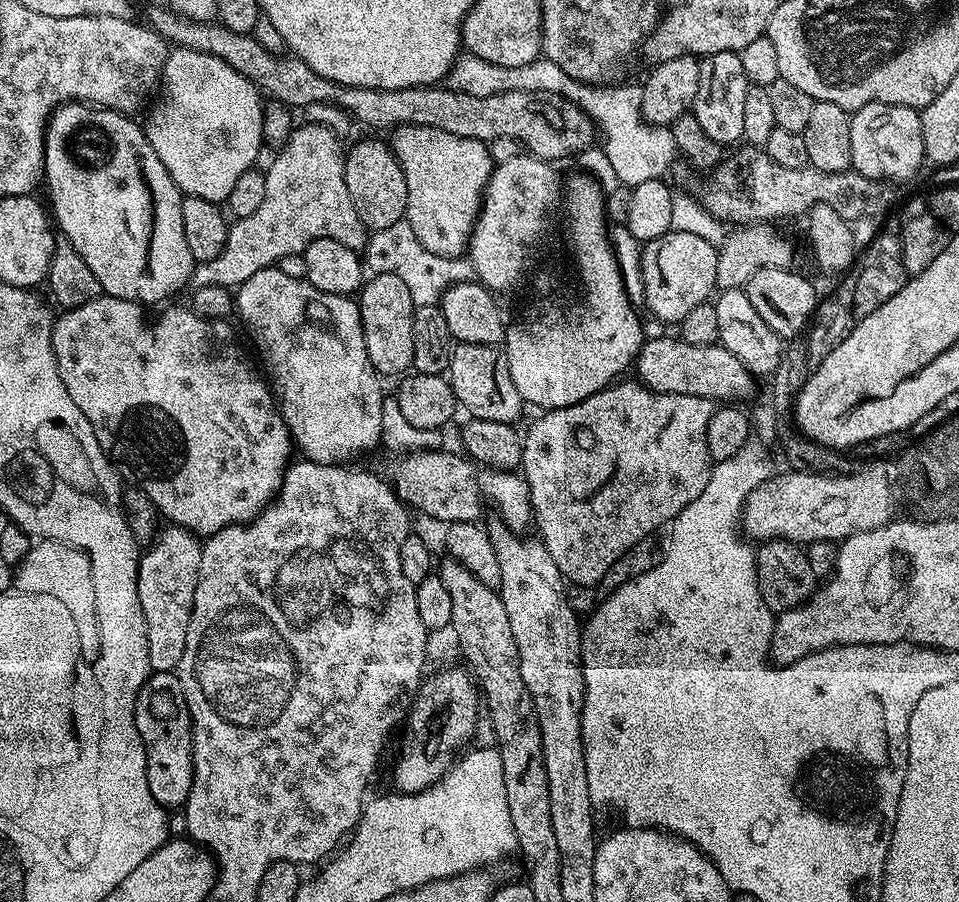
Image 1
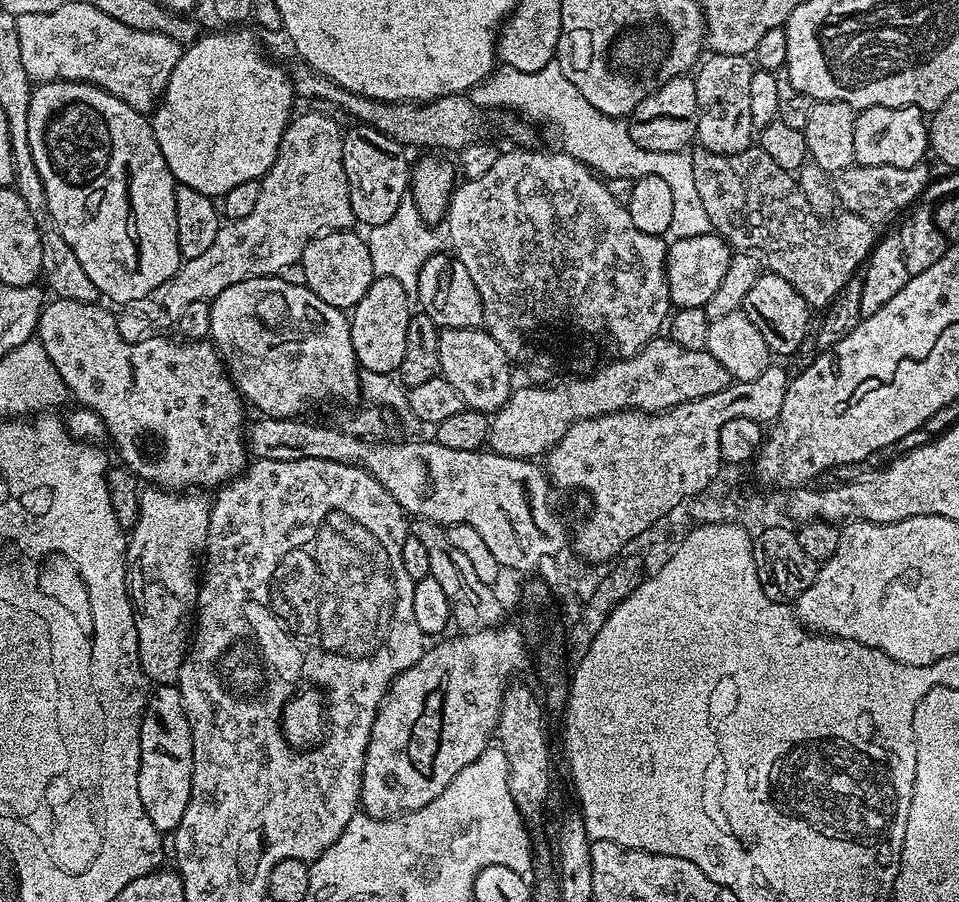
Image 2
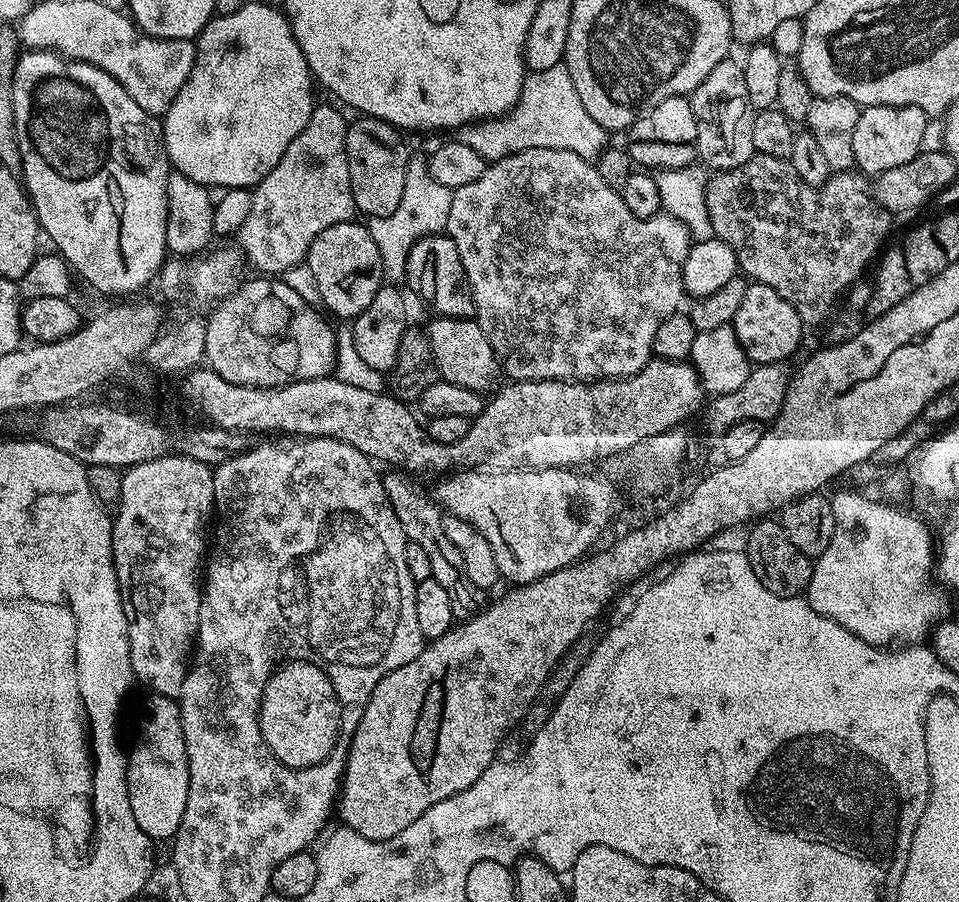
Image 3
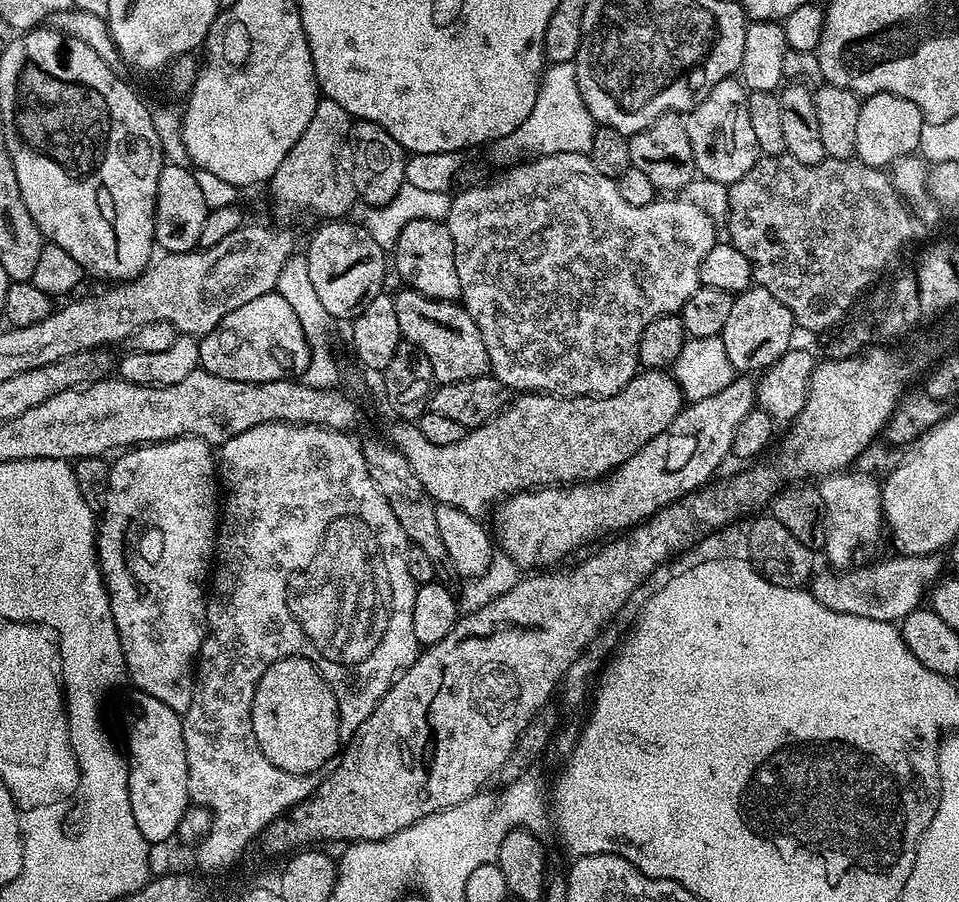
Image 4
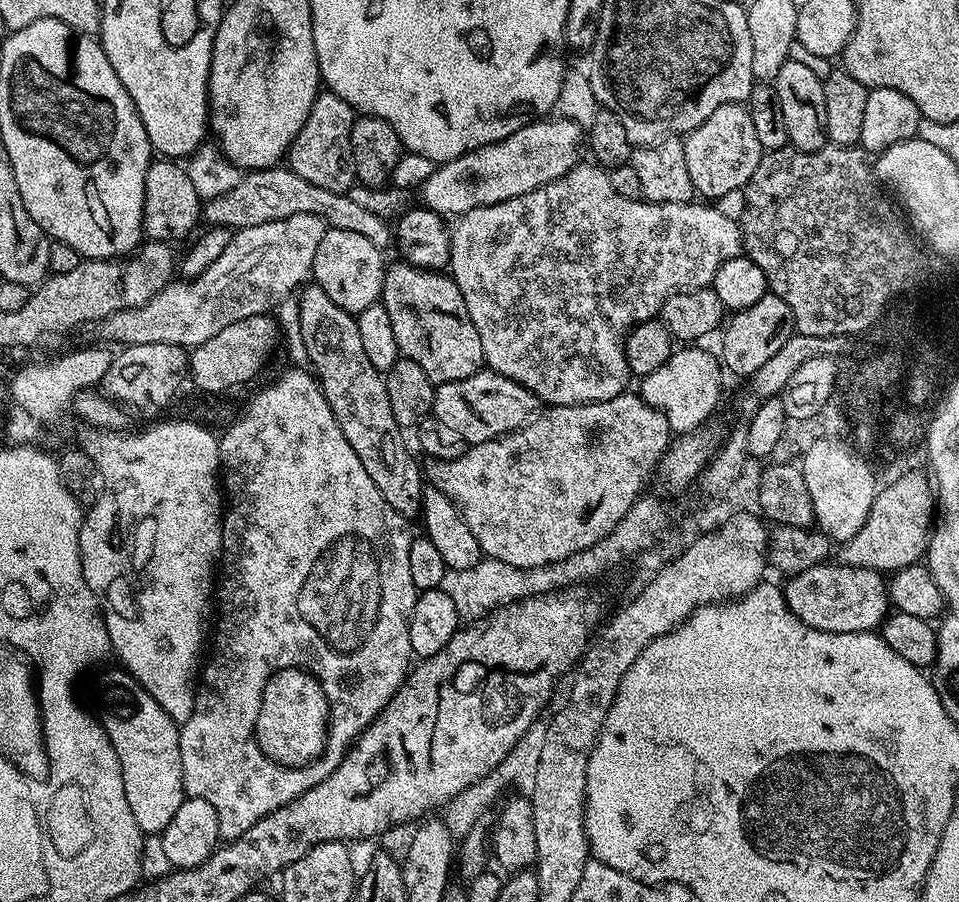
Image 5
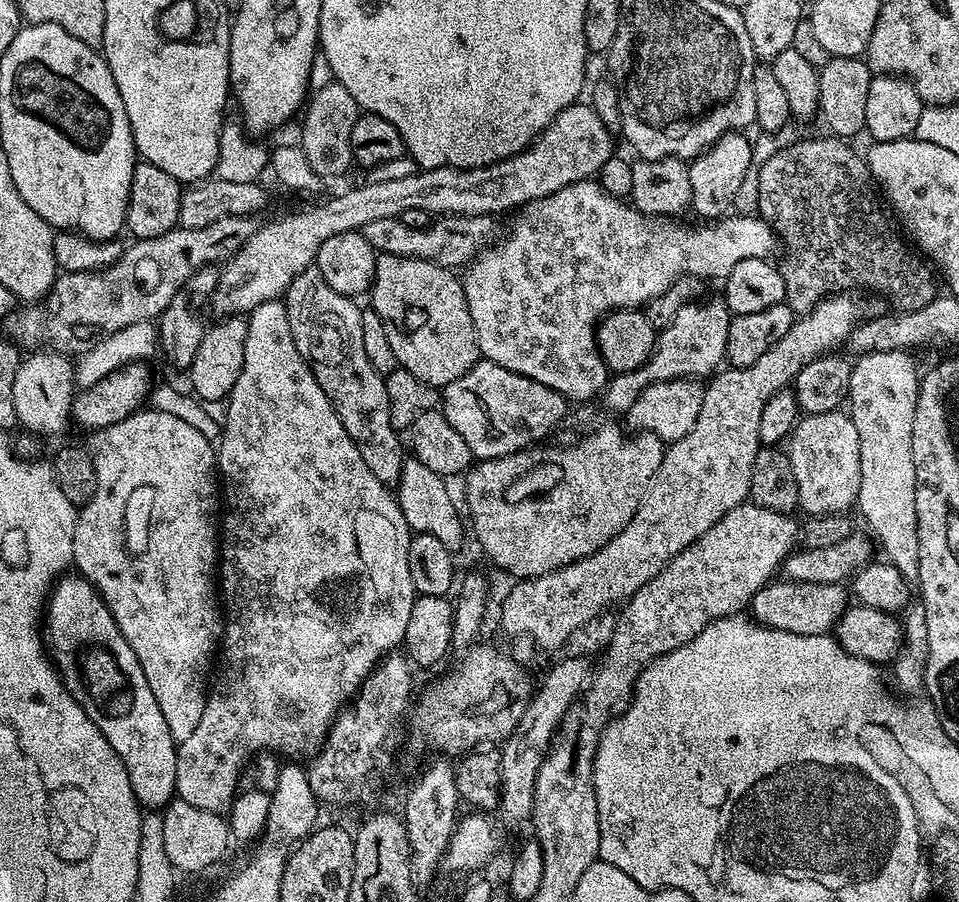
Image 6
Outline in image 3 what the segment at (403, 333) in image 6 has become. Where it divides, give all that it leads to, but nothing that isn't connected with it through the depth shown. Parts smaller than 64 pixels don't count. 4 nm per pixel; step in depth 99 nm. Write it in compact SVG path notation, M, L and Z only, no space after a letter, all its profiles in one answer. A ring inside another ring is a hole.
M436 316L426 324L426 331L439 379L454 382L454 386L466 386L466 390L481 394L491 393L501 383L500 360L494 354L486 334L482 334L482 326L478 326L475 319Z

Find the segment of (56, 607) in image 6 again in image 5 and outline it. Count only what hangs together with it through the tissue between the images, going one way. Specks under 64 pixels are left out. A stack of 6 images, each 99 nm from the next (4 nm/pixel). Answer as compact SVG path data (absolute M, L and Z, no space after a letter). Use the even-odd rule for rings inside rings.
M115 666L104 672L96 680L96 708L94 715L104 725L106 734L118 754L122 766L122 786L126 786L126 802L130 802L130 811L134 813L134 822L138 822L141 833L161 834L170 825L170 820L186 799L184 779L182 778L182 754L180 753L180 730L172 721L172 712L162 710L146 690L123 667Z

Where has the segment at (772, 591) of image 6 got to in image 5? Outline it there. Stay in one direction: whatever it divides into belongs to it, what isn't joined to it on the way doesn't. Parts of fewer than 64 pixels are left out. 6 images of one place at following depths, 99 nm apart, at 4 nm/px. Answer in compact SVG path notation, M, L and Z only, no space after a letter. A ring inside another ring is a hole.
M825 562L818 566L810 566L810 570L802 570L802 574L787 577L782 591L788 609L806 626L827 632L870 632L879 629L890 615L888 598L888 580L885 573L876 572L872 568L846 566L839 562Z

